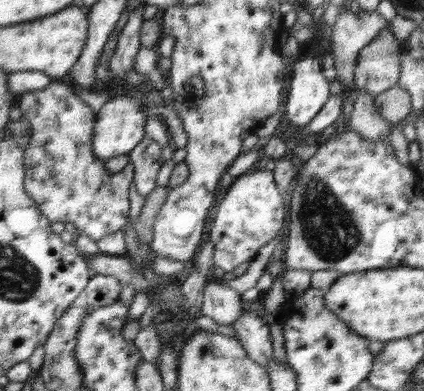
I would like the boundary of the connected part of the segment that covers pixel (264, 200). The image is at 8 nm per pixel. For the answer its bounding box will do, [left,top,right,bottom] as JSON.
[209,171,287,272]

